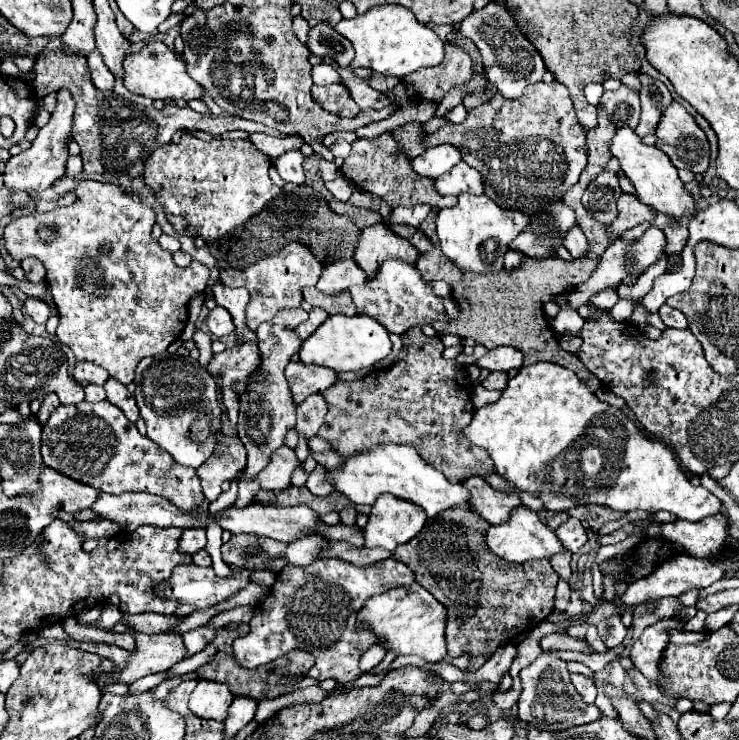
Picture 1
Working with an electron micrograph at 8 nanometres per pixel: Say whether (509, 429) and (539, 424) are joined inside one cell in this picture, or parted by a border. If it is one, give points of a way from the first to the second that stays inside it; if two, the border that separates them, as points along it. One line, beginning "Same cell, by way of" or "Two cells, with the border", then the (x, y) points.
Same cell, by way of (524, 429)

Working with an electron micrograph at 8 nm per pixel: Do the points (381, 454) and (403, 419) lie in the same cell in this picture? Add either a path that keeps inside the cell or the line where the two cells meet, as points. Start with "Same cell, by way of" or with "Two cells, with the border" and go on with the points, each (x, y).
Two cells, with the border (345, 458), (357, 455), (359, 452), (376, 445), (390, 443), (406, 444), (415, 447), (416, 451), (422, 456), (422, 459), (437, 469)

